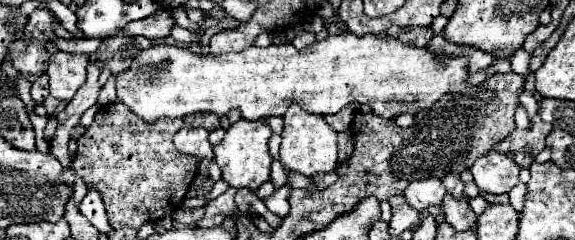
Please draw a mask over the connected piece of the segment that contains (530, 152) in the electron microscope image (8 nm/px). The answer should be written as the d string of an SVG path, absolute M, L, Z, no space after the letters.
M538 113L530 119L530 127L520 131L514 129L504 141L500 141L494 149L500 153L512 153L514 163L520 169L530 169L534 157L546 147L546 137L554 127L538 117Z

